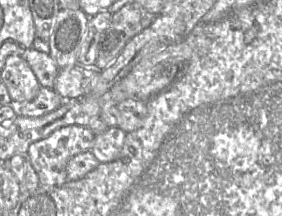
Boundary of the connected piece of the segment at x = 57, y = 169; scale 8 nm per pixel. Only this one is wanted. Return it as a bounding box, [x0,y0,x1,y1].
[28,126,95,186]

